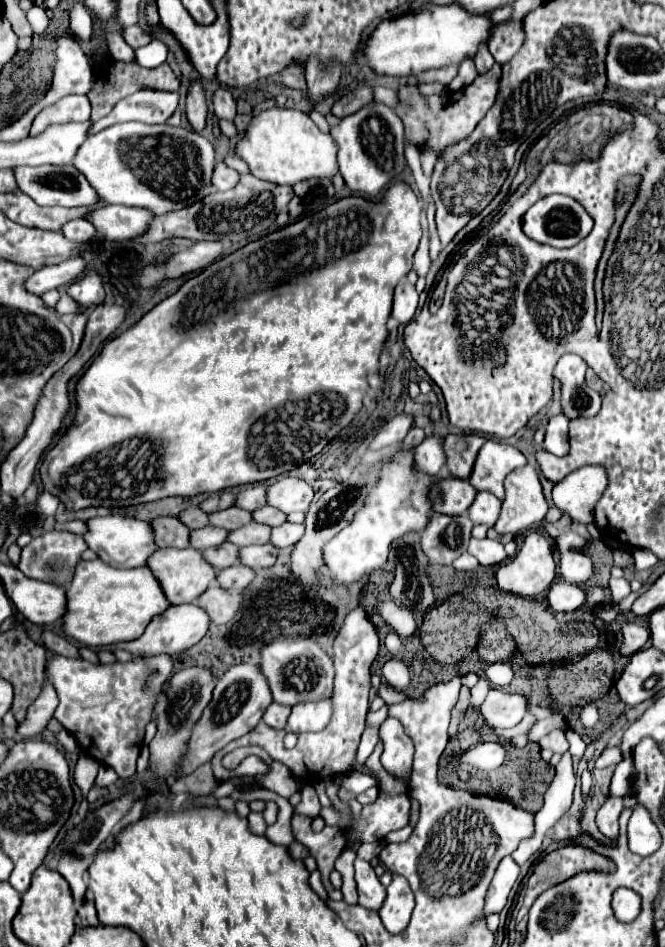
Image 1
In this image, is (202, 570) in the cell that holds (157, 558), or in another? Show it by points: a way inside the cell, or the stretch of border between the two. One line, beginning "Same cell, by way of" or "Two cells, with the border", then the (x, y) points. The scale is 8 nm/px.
Same cell, by way of (180, 567)

